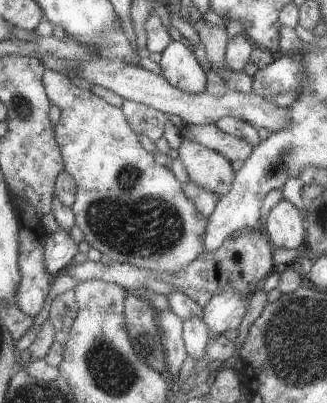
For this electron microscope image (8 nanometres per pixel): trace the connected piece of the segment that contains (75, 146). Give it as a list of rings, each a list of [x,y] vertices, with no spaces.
[[[45,70],[42,80],[49,101],[61,109],[60,119],[54,126],[55,139],[61,149],[65,169],[67,170],[67,173],[73,177],[75,183],[77,183],[76,201],[72,205],[72,211],[76,218],[76,225],[79,226],[83,235],[85,235],[84,241],[86,241],[91,248],[99,250],[102,254],[107,254],[111,257],[114,263],[125,263],[153,272],[159,271],[171,274],[177,274],[181,269],[189,266],[205,250],[204,234],[206,233],[208,218],[204,218],[204,216],[197,210],[197,207],[195,207],[192,199],[185,196],[182,187],[183,184],[175,178],[171,169],[155,162],[153,154],[143,147],[135,131],[129,127],[129,123],[127,123],[127,119],[125,119],[125,114],[121,107],[107,103],[105,99],[93,94],[89,89],[77,87],[71,82],[70,77],[67,77],[60,72]]]

